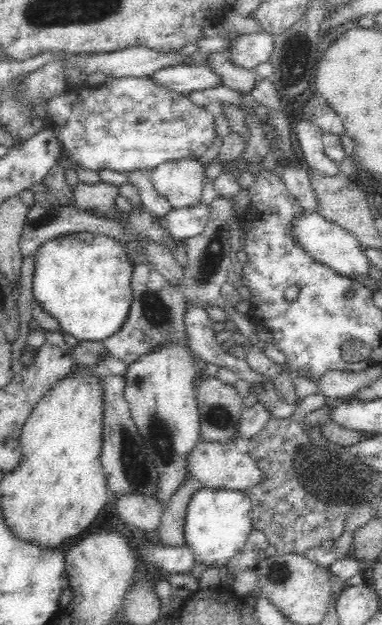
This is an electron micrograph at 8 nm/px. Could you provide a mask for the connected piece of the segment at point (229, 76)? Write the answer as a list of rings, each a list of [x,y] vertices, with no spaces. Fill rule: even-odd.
[[[224,52],[209,54],[204,63],[220,78],[222,85],[235,91],[250,94],[250,89],[254,87],[254,83],[262,78],[254,69],[235,66],[228,60],[228,55]]]

